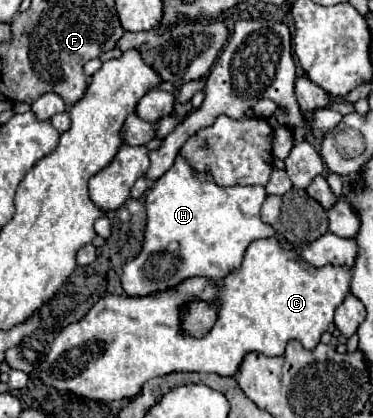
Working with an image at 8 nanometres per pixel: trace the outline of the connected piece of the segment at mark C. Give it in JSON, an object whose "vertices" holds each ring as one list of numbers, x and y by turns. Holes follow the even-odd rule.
{"vertices":[[278,238,254,240,244,254,242,266,218,282,212,282,210,278,186,278,186,282,180,282,174,290,162,290,158,294,104,296,80,322,66,326,56,336,38,376,44,384,54,386,56,390,68,390,78,396,104,402,134,398,134,394,142,390,144,382,170,372,212,372,218,376,236,376,244,356,250,352,282,356,290,340,298,340,306,350,314,350,320,336,334,322,334,310,350,292,350,278,352,272,348,266,310,266,296,252,294,244,282,246],[186,302,210,302,220,306,212,330,208,330,202,338,192,338,180,328,180,310]]}

